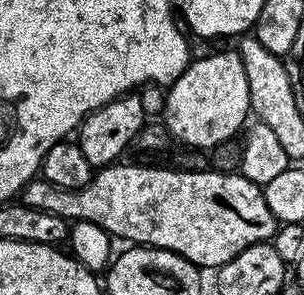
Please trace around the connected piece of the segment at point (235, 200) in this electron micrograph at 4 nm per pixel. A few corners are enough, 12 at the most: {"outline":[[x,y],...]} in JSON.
{"outline":[[101,167],[36,176],[21,205],[228,264],[279,228],[241,173]]}

